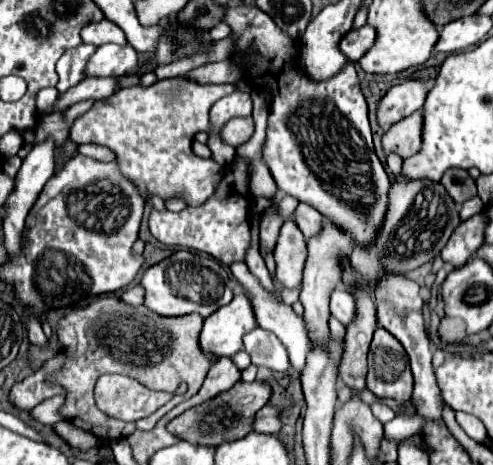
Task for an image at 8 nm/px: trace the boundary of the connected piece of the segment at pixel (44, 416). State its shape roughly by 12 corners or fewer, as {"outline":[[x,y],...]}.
{"outline":[[64,397],[42,401],[30,413],[44,425],[64,421]]}

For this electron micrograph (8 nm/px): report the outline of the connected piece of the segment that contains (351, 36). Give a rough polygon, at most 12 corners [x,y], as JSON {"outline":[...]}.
{"outline":[[370,25],[344,35],[340,51],[358,61],[374,45]]}

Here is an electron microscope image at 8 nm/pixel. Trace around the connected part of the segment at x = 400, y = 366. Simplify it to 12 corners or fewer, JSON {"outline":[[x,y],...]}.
{"outline":[[374,331],[366,387],[406,401],[414,377],[400,341]]}

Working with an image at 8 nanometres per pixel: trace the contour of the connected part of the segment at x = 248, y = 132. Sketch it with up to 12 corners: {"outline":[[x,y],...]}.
{"outline":[[252,117],[224,125],[222,139],[238,147],[254,133]]}

